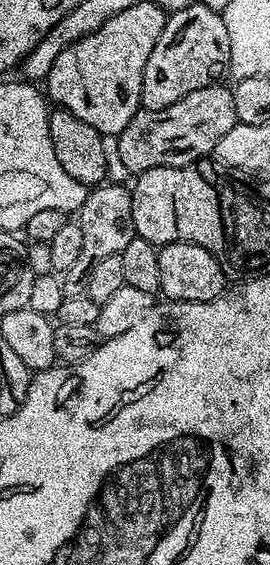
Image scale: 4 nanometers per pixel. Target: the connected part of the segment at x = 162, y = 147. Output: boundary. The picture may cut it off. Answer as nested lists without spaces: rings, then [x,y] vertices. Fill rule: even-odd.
[[[217,84],[198,88],[198,92],[190,92],[190,96],[182,96],[182,100],[161,110],[140,109],[115,139],[114,148],[122,164],[128,169],[129,175],[135,176],[150,168],[183,166],[195,163],[195,158],[200,158],[203,154],[211,155],[216,149],[218,140],[222,140],[222,136],[226,136],[226,132],[230,132],[230,128],[234,128],[237,124],[231,89],[227,85],[224,87],[224,84]]]

